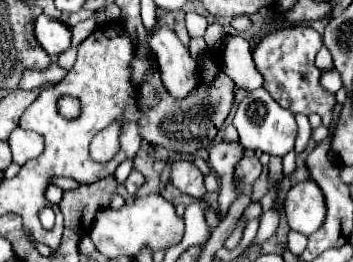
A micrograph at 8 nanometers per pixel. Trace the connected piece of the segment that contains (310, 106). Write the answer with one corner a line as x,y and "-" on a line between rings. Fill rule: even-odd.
297,24
291,28
273,30
255,48
253,62
255,62
257,70
263,74
263,78
265,78
263,86
271,92
275,102
278,102
281,107
289,109
293,114
306,116
319,114
322,124
329,127
332,122
335,96
331,96
329,92
323,92
323,88
319,84
321,72
315,66
315,54
321,48
321,44
323,44
323,40
321,40
319,32
309,26

